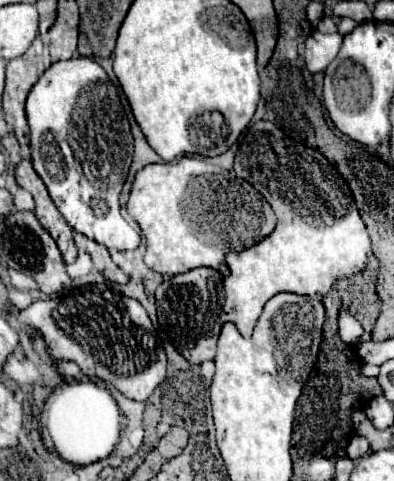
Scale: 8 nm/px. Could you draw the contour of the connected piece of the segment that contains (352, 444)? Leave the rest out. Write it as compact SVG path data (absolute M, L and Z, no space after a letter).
M357 435L351 437L351 441L347 445L347 457L357 461L357 459L361 459L367 453L369 453L369 443L357 443Z

